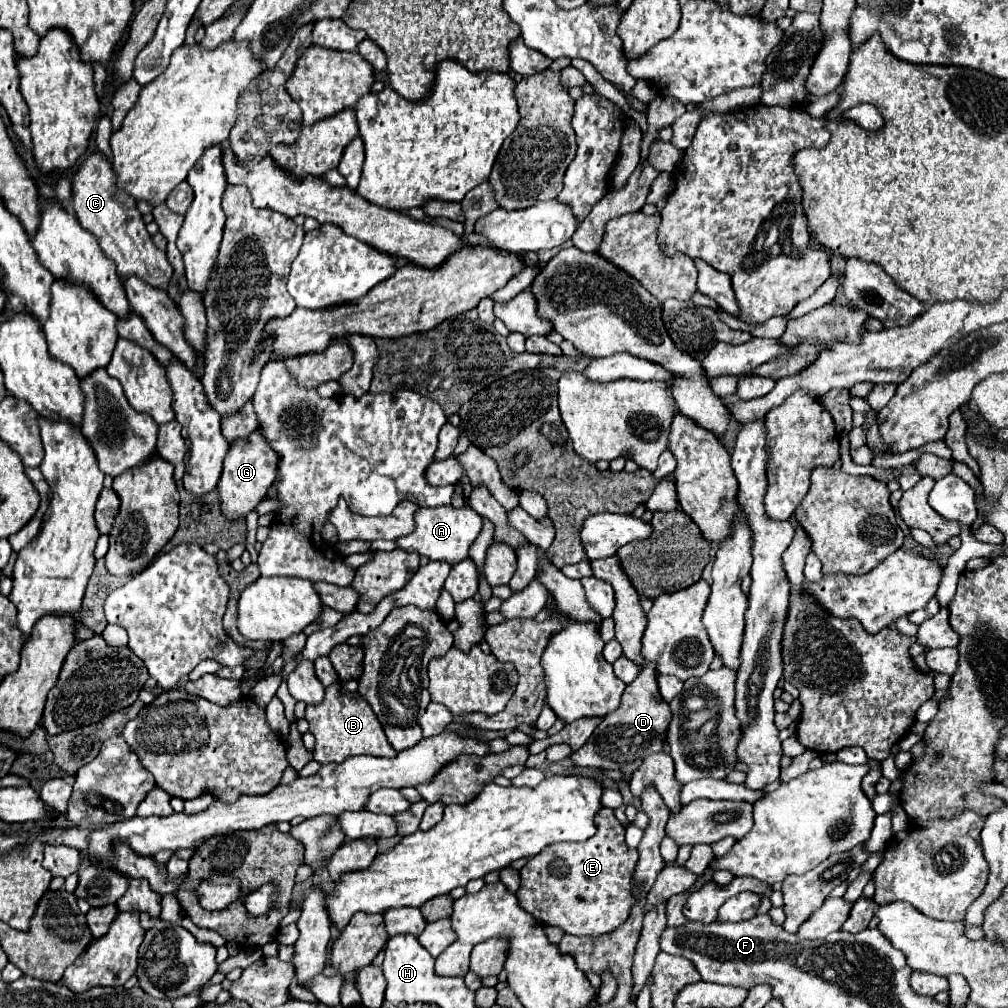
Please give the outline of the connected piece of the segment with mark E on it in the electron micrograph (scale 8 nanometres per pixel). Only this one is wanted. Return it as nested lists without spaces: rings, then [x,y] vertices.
[[[603,808],[597,816],[597,834],[585,842],[565,842],[565,844],[557,844],[557,846],[549,846],[549,850],[541,850],[541,854],[537,854],[537,858],[529,858],[527,864],[519,870],[521,872],[521,886],[517,890],[517,898],[519,898],[519,904],[529,912],[533,914],[535,920],[539,920],[541,924],[545,926],[559,926],[563,932],[567,934],[573,934],[573,936],[601,936],[601,934],[607,934],[611,930],[615,930],[619,924],[625,922],[625,918],[629,916],[629,910],[631,910],[631,874],[635,870],[635,864],[637,864],[637,850],[629,850],[627,844],[625,844],[625,830],[623,826],[619,824],[619,820],[615,818],[613,810],[611,808]]]

